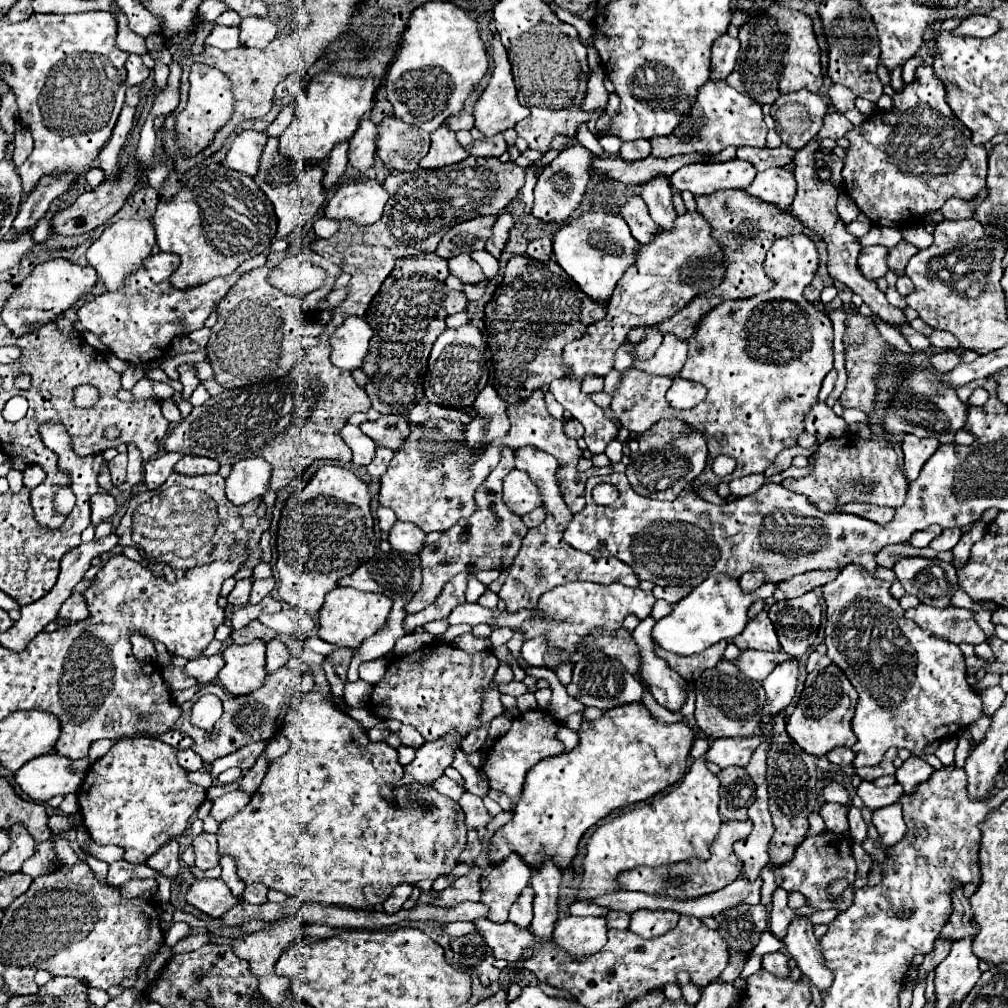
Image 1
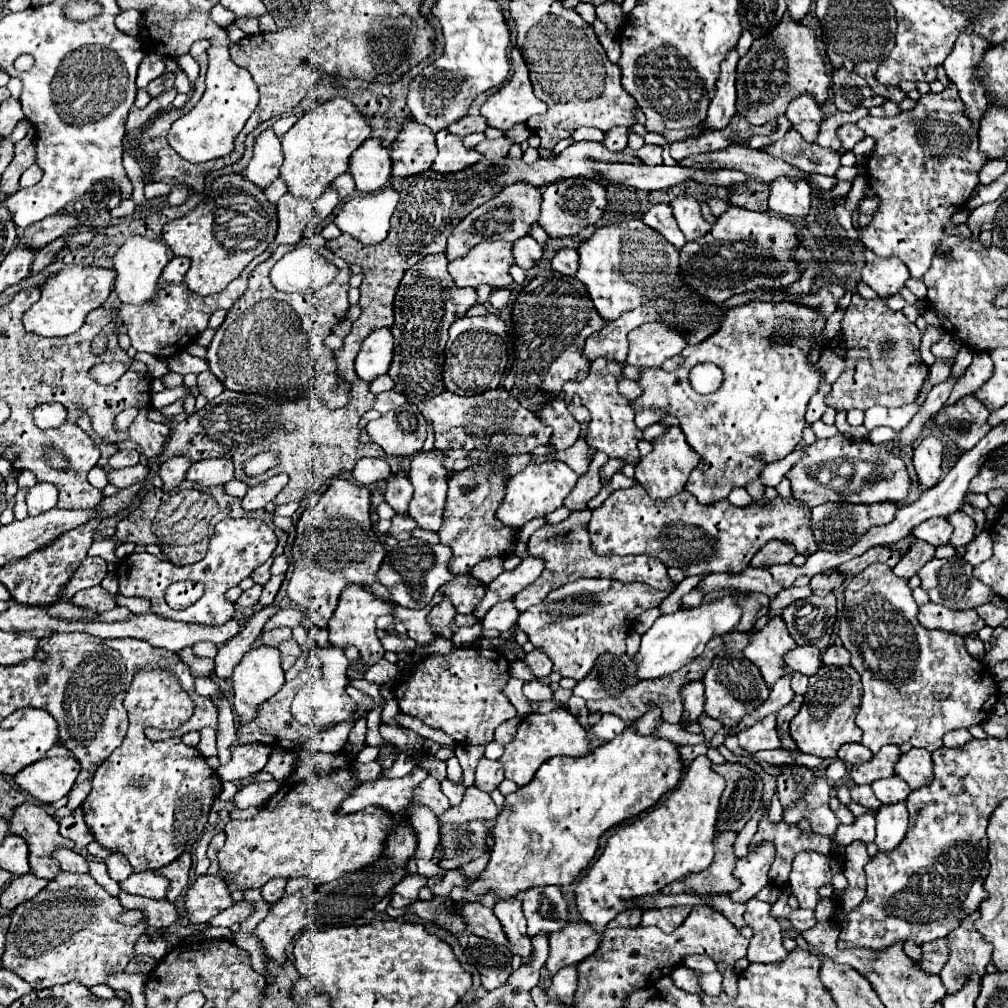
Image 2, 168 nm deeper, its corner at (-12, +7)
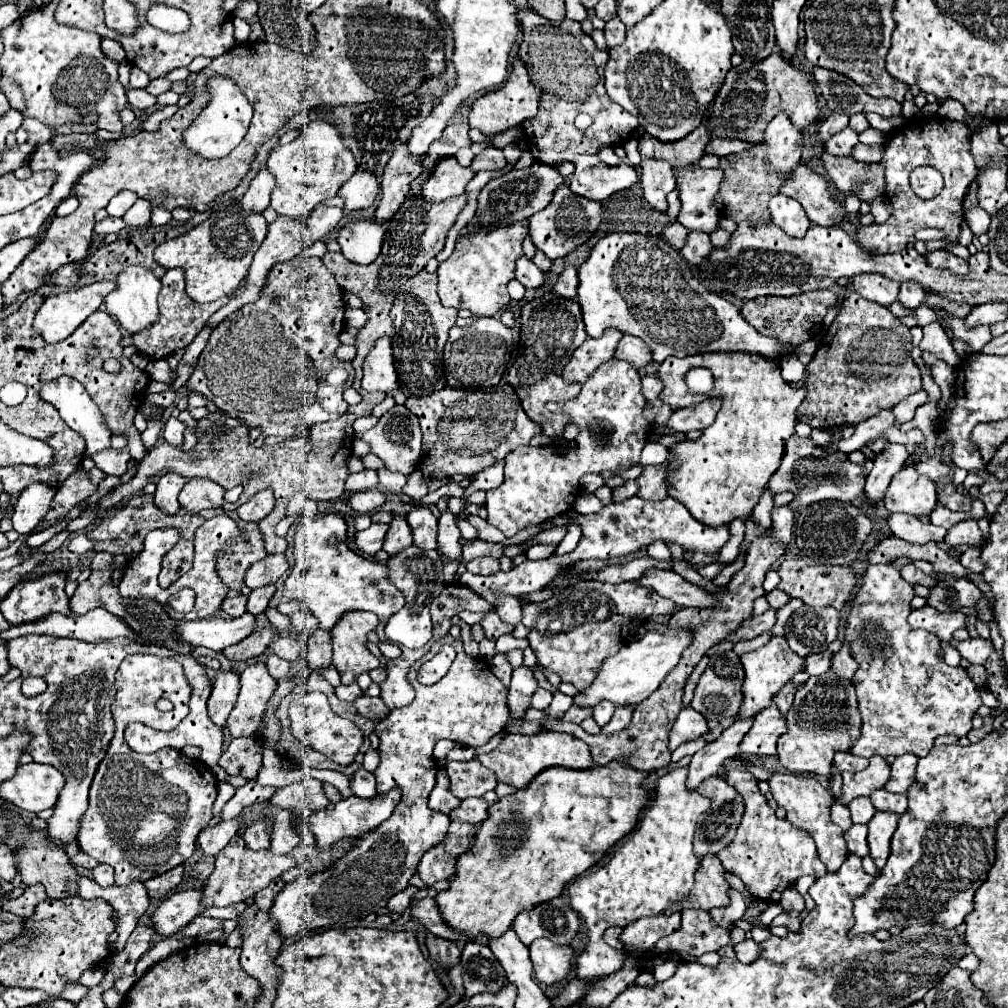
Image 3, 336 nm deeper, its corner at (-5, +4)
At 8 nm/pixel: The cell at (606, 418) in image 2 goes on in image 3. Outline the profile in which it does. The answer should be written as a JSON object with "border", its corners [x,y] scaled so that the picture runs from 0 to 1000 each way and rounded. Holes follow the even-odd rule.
{"border":[[[606,356],[598,360],[578,382],[574,394],[561,400],[561,408],[566,412],[568,420],[572,420],[574,434],[572,445],[557,445],[557,442],[515,442],[501,453],[501,475],[495,483],[483,487],[483,519],[493,523],[501,533],[509,533],[513,527],[521,525],[523,521],[533,521],[545,517],[553,511],[561,511],[568,505],[568,499],[574,491],[574,477],[582,469],[596,469],[596,467],[622,467],[628,461],[634,461],[636,445],[642,439],[646,430],[646,420],[638,414],[638,404],[642,396],[636,390],[636,374],[632,366],[620,358]]]}

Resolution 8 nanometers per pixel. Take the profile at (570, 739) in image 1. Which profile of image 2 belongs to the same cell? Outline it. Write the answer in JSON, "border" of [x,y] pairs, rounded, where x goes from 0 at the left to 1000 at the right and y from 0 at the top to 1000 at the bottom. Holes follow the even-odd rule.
{"border":[[[597,708],[595,716],[585,720],[583,722],[583,734],[585,738],[591,734],[591,732],[597,732],[597,734],[607,734],[611,732],[623,718],[619,714],[615,714],[611,708]]]}

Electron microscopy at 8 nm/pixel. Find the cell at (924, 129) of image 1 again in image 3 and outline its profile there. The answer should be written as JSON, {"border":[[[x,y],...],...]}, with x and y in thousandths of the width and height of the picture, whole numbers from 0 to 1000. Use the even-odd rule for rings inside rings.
{"border":[[[924,120],[918,122],[908,130],[910,134],[902,132],[888,132],[876,154],[876,164],[878,164],[878,180],[880,180],[880,195],[886,203],[886,213],[876,221],[876,223],[862,223],[862,225],[852,225],[852,241],[856,247],[862,251],[888,251],[898,247],[902,241],[902,235],[908,233],[908,229],[916,225],[928,225],[936,227],[939,231],[941,241],[949,241],[949,233],[953,229],[955,221],[955,197],[959,191],[961,182],[969,176],[969,166],[965,160],[965,154],[961,152],[961,126],[951,122],[951,120]],[[912,164],[922,164],[930,168],[936,178],[938,186],[936,189],[926,195],[924,199],[912,197],[904,184],[902,184],[902,172],[912,166]]]}

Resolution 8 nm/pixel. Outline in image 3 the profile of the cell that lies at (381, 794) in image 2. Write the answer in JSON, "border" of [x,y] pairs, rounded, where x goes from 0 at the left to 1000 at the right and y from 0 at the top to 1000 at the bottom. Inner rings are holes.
{"border":[[[388,783],[384,789],[374,789],[372,793],[358,793],[358,791],[346,791],[336,797],[326,797],[322,805],[314,805],[303,813],[307,824],[313,828],[314,842],[328,842],[338,832],[354,832],[366,824],[370,824],[374,818],[378,818],[382,813],[388,811],[398,787],[394,783]]]}

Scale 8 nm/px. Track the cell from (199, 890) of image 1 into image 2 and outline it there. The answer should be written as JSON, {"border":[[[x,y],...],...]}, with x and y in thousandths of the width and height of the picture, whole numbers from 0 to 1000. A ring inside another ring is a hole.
{"border":[[[208,867],[196,869],[194,875],[185,885],[185,903],[188,915],[192,917],[206,915],[220,903],[228,901],[230,897],[232,893],[228,889],[228,883],[224,875],[216,869],[208,869]]]}

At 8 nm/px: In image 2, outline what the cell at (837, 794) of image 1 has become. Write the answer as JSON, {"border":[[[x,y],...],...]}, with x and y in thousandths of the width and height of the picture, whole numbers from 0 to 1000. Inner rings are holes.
{"border":[[[847,778],[847,780],[843,780],[843,790],[845,790],[847,796],[851,796],[855,800],[863,800],[863,802],[871,802],[873,800],[873,796],[869,794],[869,790],[867,790],[863,780]]]}

